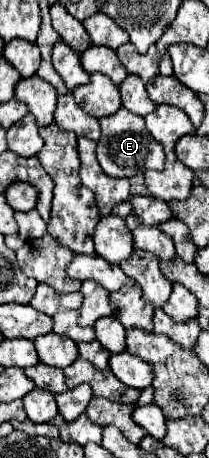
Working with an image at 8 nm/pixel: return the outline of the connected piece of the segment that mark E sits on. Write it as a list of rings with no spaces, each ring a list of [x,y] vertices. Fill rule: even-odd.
[[[125,107],[109,117],[101,117],[101,139],[97,141],[97,159],[101,169],[109,177],[133,177],[143,175],[149,169],[163,169],[165,165],[165,151],[163,147],[151,137],[145,127],[143,117],[135,117]]]

